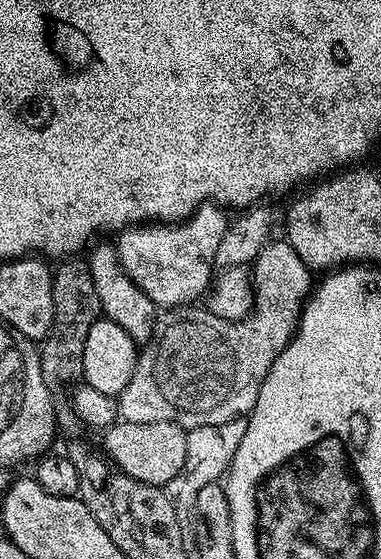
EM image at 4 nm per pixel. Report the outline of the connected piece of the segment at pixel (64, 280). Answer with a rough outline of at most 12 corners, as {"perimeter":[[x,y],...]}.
{"perimeter":[[87,261],[53,269],[54,320],[38,349],[56,392],[83,375],[86,336],[102,317]]}

